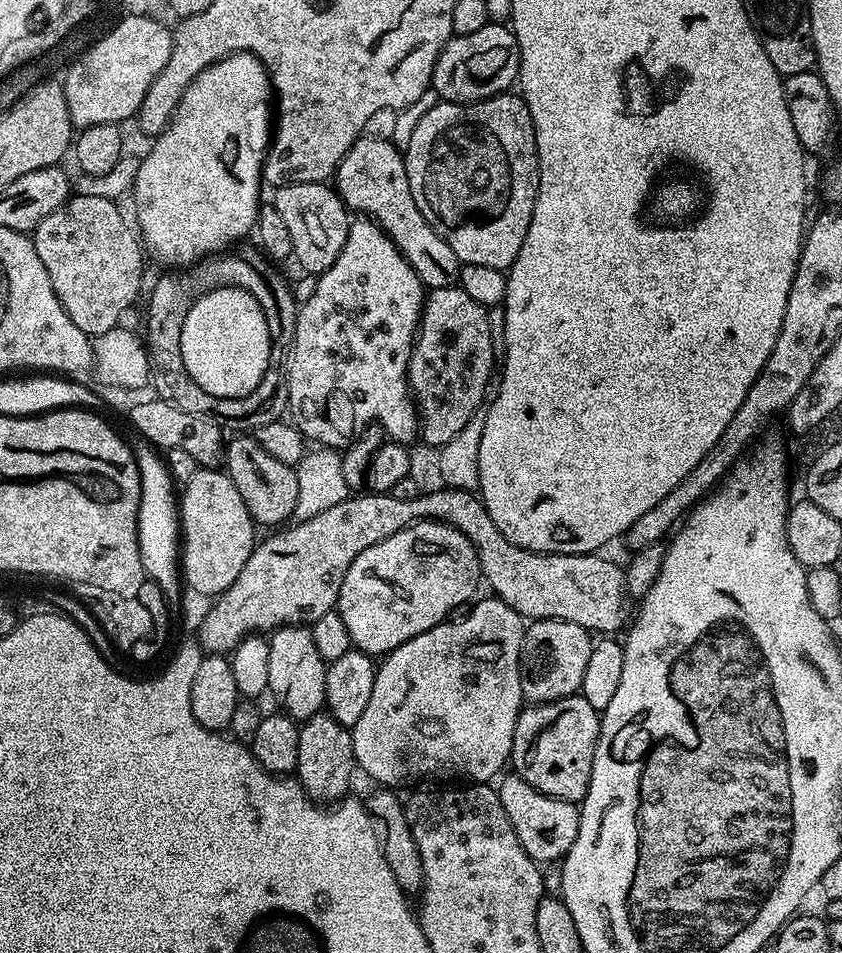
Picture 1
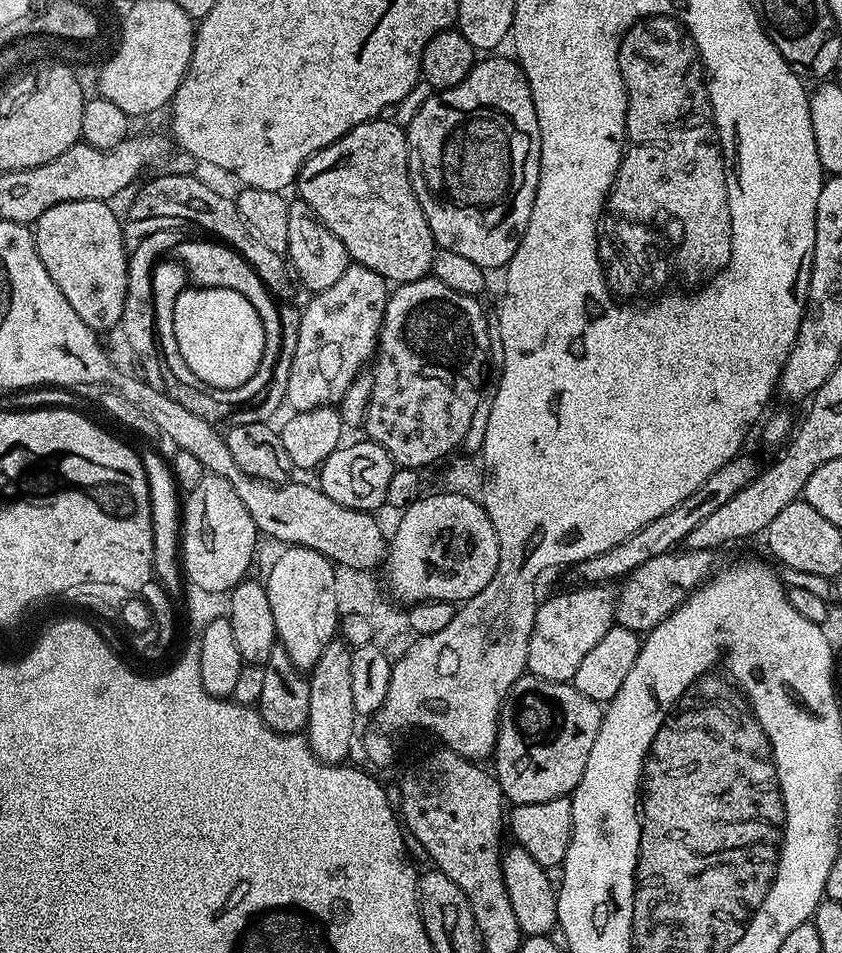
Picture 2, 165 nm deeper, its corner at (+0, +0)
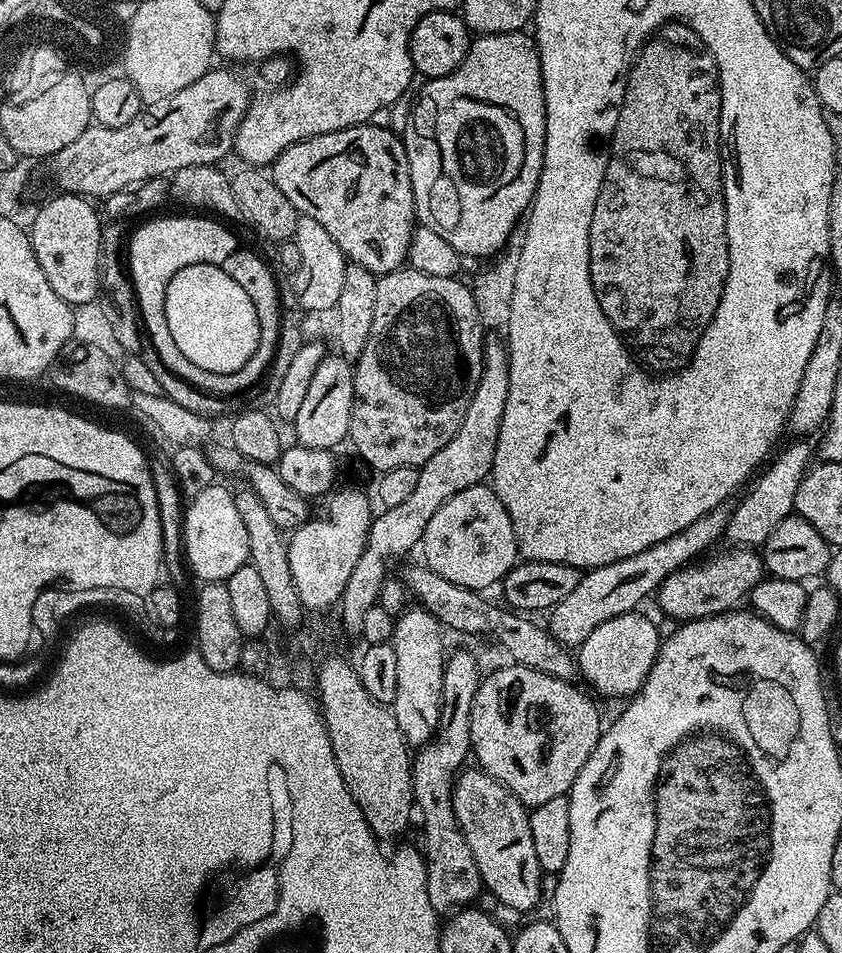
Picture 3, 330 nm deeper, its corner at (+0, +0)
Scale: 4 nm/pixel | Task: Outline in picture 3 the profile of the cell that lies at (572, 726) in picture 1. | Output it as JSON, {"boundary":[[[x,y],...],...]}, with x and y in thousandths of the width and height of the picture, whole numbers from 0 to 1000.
{"boundary":[[[608,695],[605,698],[605,701],[594,701],[581,709],[578,706],[563,728],[558,745],[559,792],[563,797],[565,793],[564,801],[574,809],[596,821],[601,829],[633,849],[644,846],[644,842],[653,842],[653,837],[673,835],[679,830],[691,804],[696,804],[696,795],[701,795],[713,776],[715,759],[713,747],[702,735],[704,731],[692,721],[683,722],[683,717],[626,701],[624,697]]]}

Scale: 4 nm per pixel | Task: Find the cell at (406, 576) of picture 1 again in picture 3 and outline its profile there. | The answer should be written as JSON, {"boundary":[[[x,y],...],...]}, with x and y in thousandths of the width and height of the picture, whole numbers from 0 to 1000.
{"boundary":[[[578,507],[549,514],[549,518],[539,518],[539,523],[524,531],[506,552],[502,575],[502,591],[533,611],[562,619],[593,614],[599,603],[615,591],[613,561],[606,539],[601,539],[601,531],[596,531]]]}

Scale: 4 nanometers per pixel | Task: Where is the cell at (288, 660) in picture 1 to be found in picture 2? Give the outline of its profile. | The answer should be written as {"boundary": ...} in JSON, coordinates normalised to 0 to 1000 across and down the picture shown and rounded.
{"boundary":[[[338,574],[335,586],[316,605],[314,618],[321,627],[331,679],[344,686],[344,695],[368,703],[382,690],[382,682],[401,667],[401,643],[397,630],[398,595],[390,584],[367,575]]]}

